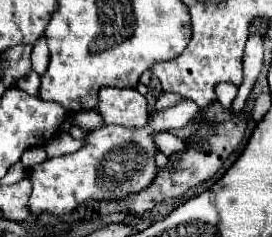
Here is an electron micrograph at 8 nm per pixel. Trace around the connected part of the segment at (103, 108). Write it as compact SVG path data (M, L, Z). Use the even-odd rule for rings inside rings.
M103 87L99 91L99 107L105 125L115 123L123 127L147 125L147 99L137 89Z

